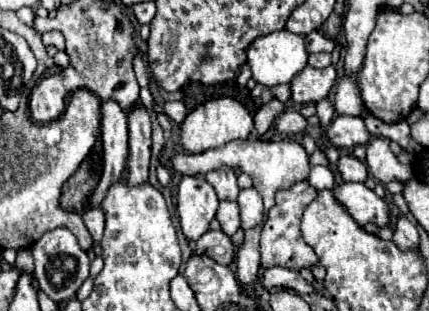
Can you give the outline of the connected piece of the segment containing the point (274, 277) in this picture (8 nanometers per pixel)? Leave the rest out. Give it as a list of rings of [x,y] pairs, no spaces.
[[[281,266],[265,268],[261,274],[261,284],[265,288],[289,288],[289,290],[295,290],[297,294],[313,292],[311,284],[299,272],[293,272],[289,268],[281,268]]]

